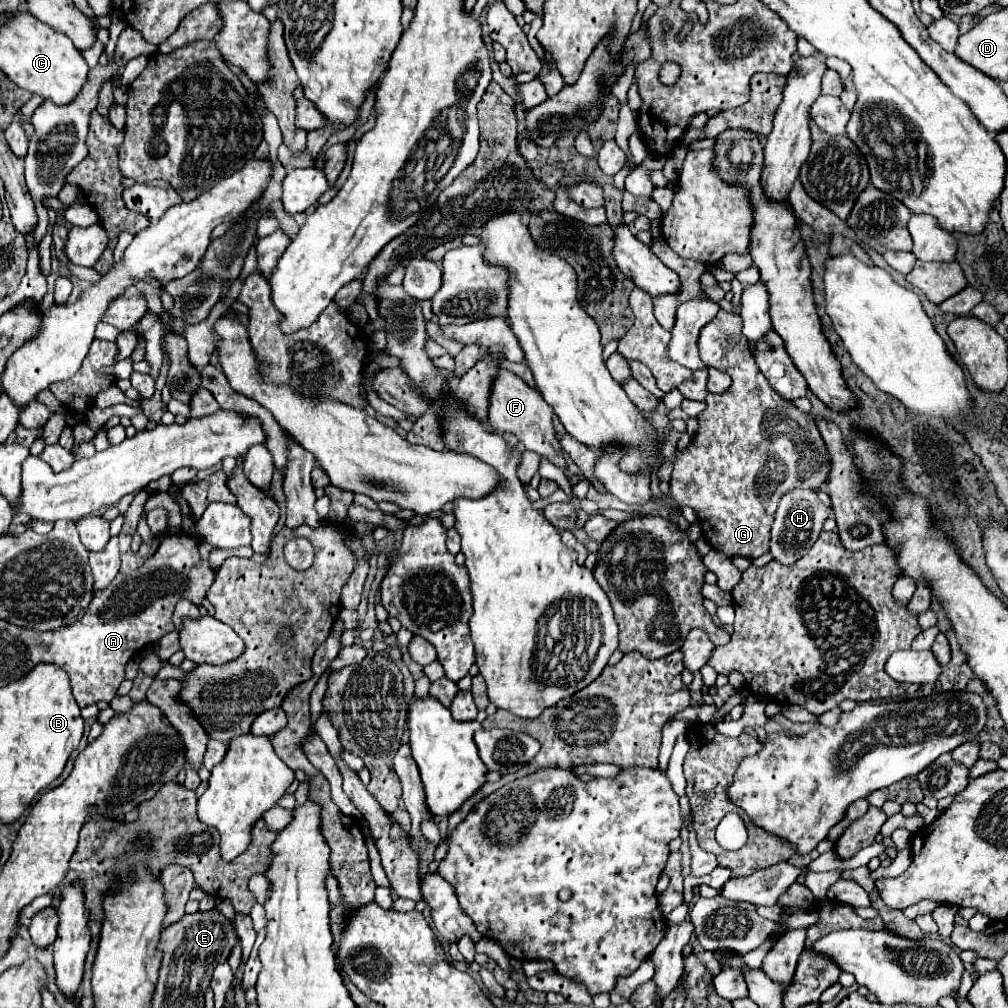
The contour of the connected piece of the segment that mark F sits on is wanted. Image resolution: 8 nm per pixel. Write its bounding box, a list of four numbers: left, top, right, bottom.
[489,370,567,470]

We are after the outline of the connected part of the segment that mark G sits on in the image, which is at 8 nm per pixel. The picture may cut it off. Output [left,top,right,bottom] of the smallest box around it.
[659,310,829,560]

